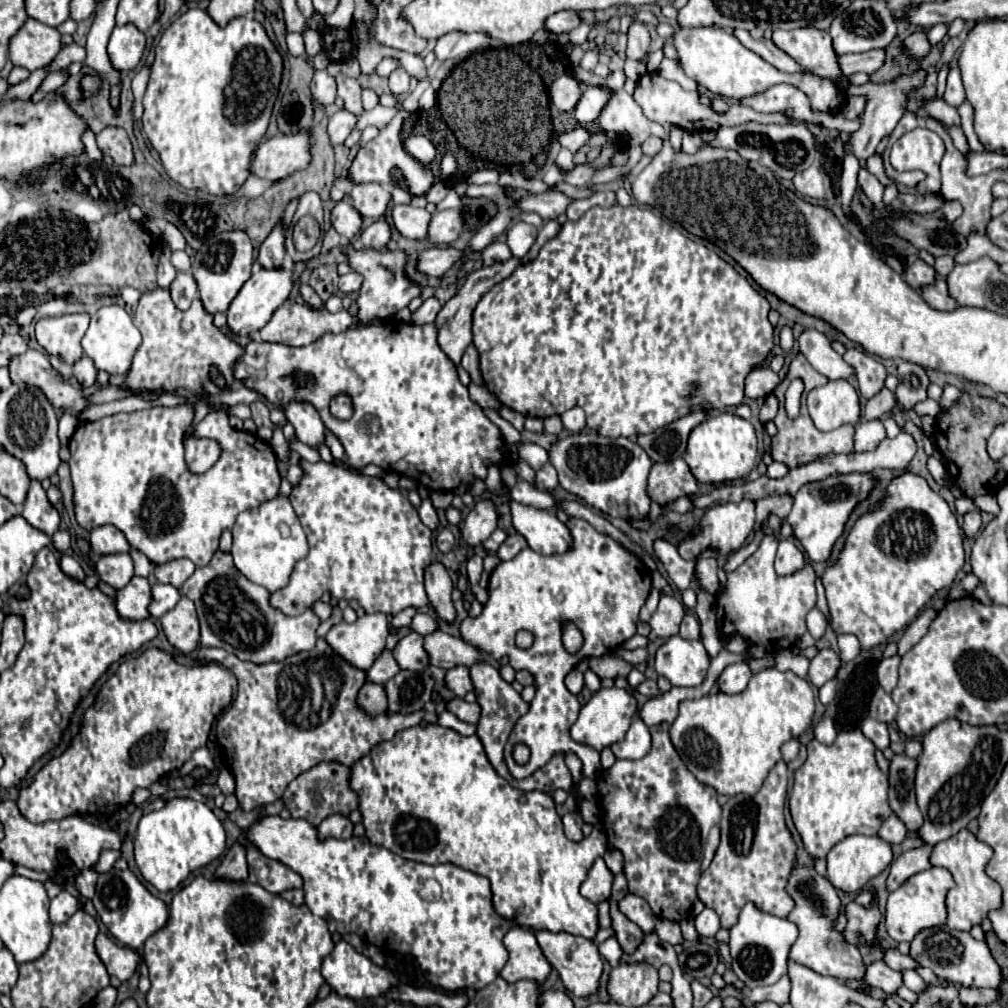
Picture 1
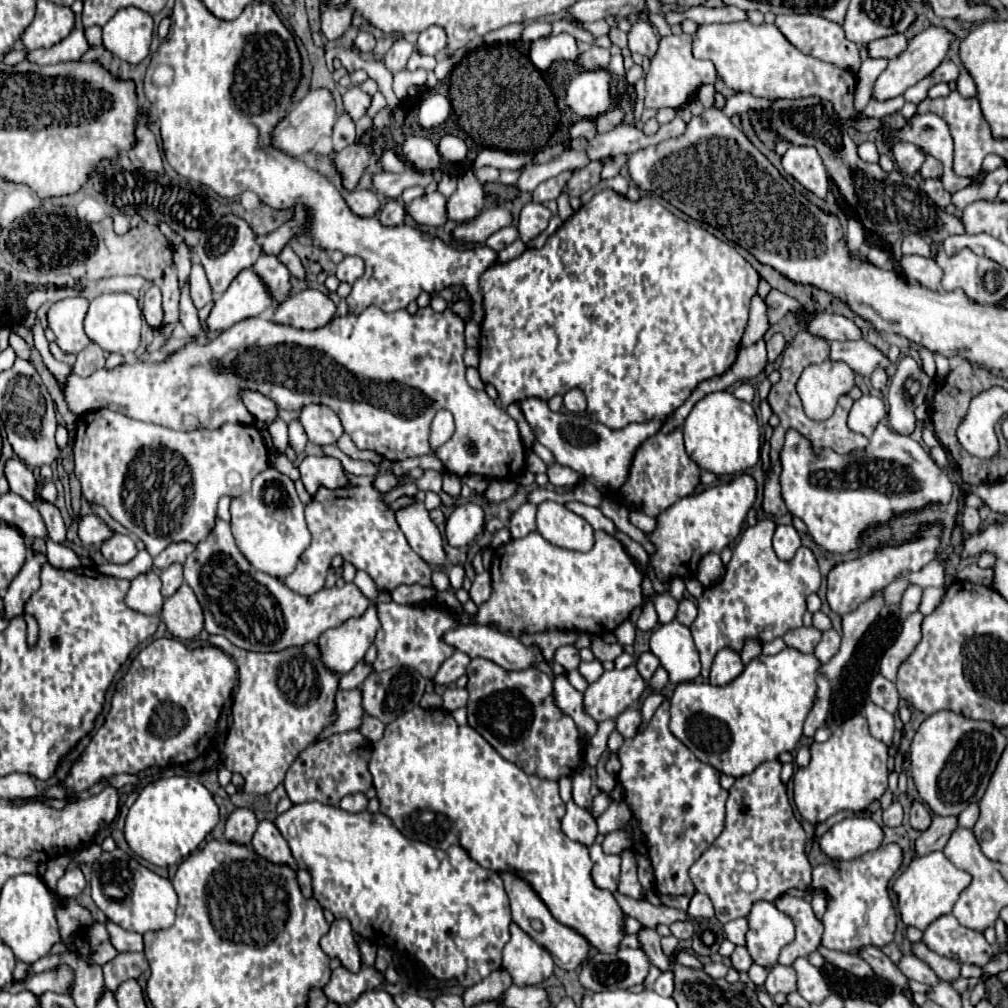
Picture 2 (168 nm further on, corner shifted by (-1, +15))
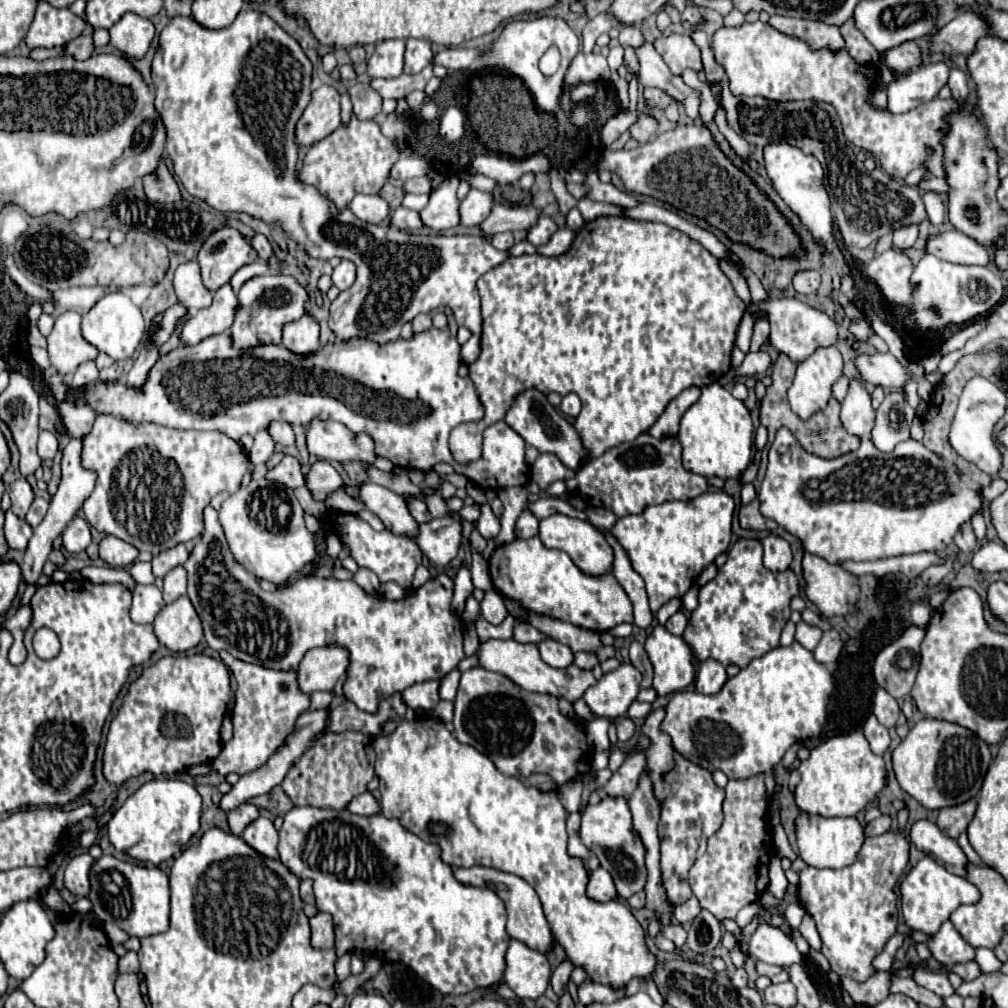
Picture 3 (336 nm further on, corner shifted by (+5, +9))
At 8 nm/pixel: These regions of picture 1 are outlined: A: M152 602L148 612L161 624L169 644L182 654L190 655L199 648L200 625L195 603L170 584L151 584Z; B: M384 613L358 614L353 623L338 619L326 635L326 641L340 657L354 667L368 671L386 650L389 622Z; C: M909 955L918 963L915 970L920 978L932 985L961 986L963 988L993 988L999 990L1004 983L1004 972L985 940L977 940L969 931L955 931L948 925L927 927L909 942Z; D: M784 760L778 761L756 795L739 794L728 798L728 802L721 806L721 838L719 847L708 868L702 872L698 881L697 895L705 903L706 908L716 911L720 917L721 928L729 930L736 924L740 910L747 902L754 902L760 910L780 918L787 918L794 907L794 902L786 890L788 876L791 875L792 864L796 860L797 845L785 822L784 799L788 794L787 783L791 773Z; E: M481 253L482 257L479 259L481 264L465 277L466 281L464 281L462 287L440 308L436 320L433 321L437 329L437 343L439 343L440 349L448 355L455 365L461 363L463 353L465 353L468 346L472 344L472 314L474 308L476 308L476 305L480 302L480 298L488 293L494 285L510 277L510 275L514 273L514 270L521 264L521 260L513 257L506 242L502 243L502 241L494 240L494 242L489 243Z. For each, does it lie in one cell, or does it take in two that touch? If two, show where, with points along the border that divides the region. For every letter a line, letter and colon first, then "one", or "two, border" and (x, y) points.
A: two, border (181, 594), (173, 607), (156, 621)
B: one
C: two, border (919, 966), (929, 968), (941, 980), (945, 980), (950, 984)
D: one
E: two, border (512, 257), (488, 265), (480, 264)

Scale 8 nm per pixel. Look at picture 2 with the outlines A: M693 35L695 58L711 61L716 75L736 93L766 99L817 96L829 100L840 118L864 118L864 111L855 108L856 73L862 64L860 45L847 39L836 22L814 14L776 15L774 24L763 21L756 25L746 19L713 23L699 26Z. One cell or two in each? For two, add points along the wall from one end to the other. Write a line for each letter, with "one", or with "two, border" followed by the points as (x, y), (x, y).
A: two, border (774, 22), (774, 25), (804, 53), (823, 61), (834, 63), (855, 73)

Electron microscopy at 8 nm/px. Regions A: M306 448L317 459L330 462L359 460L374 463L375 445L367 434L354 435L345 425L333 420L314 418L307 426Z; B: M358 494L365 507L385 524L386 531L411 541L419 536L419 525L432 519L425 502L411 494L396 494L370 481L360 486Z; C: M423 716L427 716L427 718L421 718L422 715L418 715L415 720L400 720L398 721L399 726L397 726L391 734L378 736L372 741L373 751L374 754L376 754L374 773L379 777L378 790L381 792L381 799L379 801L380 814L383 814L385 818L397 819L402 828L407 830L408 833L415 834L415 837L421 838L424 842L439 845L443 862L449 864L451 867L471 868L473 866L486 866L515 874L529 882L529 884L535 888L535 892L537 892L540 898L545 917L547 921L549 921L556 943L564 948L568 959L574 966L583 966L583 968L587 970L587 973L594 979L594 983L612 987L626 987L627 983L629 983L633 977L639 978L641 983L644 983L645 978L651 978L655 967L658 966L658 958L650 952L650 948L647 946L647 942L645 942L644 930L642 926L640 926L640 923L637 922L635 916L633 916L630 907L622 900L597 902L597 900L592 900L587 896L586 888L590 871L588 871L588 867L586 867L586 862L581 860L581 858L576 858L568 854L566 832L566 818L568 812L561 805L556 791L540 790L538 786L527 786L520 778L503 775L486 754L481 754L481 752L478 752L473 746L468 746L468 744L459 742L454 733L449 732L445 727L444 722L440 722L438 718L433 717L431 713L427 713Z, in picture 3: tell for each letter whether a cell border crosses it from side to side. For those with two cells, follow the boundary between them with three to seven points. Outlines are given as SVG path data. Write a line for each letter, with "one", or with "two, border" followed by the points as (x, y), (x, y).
A: one
B: two, border (414, 497), (408, 503), (408, 509), (410, 515), (420, 524)
C: one

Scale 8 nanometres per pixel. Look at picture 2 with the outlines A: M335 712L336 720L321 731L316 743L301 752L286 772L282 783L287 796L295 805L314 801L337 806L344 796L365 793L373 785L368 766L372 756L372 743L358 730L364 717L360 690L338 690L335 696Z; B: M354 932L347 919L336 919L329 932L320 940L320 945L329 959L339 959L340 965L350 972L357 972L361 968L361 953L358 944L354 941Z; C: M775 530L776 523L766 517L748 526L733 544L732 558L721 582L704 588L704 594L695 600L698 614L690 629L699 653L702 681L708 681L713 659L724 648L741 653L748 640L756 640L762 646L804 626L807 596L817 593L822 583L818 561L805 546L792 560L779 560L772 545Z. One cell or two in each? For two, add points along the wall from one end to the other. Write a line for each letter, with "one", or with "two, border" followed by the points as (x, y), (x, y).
A: two, border (357, 729), (332, 733), (316, 741)
B: one
C: one

